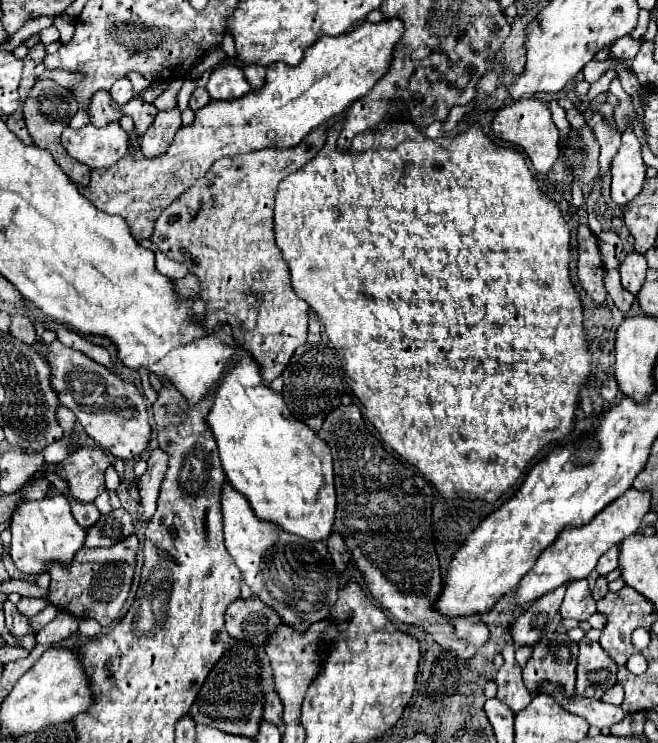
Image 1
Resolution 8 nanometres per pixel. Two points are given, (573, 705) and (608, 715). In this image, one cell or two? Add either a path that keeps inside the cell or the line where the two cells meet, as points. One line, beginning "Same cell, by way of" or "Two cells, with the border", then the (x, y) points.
Same cell, by way of (598, 715)

